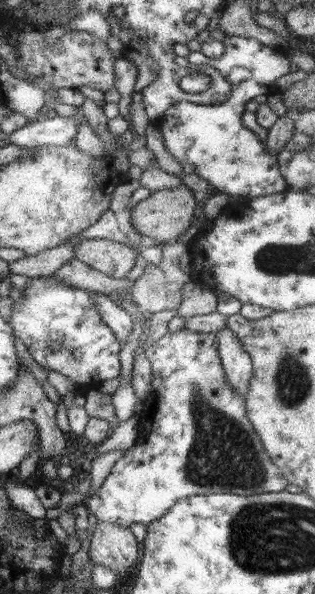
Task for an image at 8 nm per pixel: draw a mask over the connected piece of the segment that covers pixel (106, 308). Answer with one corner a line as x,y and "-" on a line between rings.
87,292
91,295
93,303
97,305
97,311
101,314
105,325
113,331
115,338
119,344
127,343
131,338
133,330
135,330
135,323
131,319
131,315
125,309
119,307
109,299
107,295
97,294
95,292

